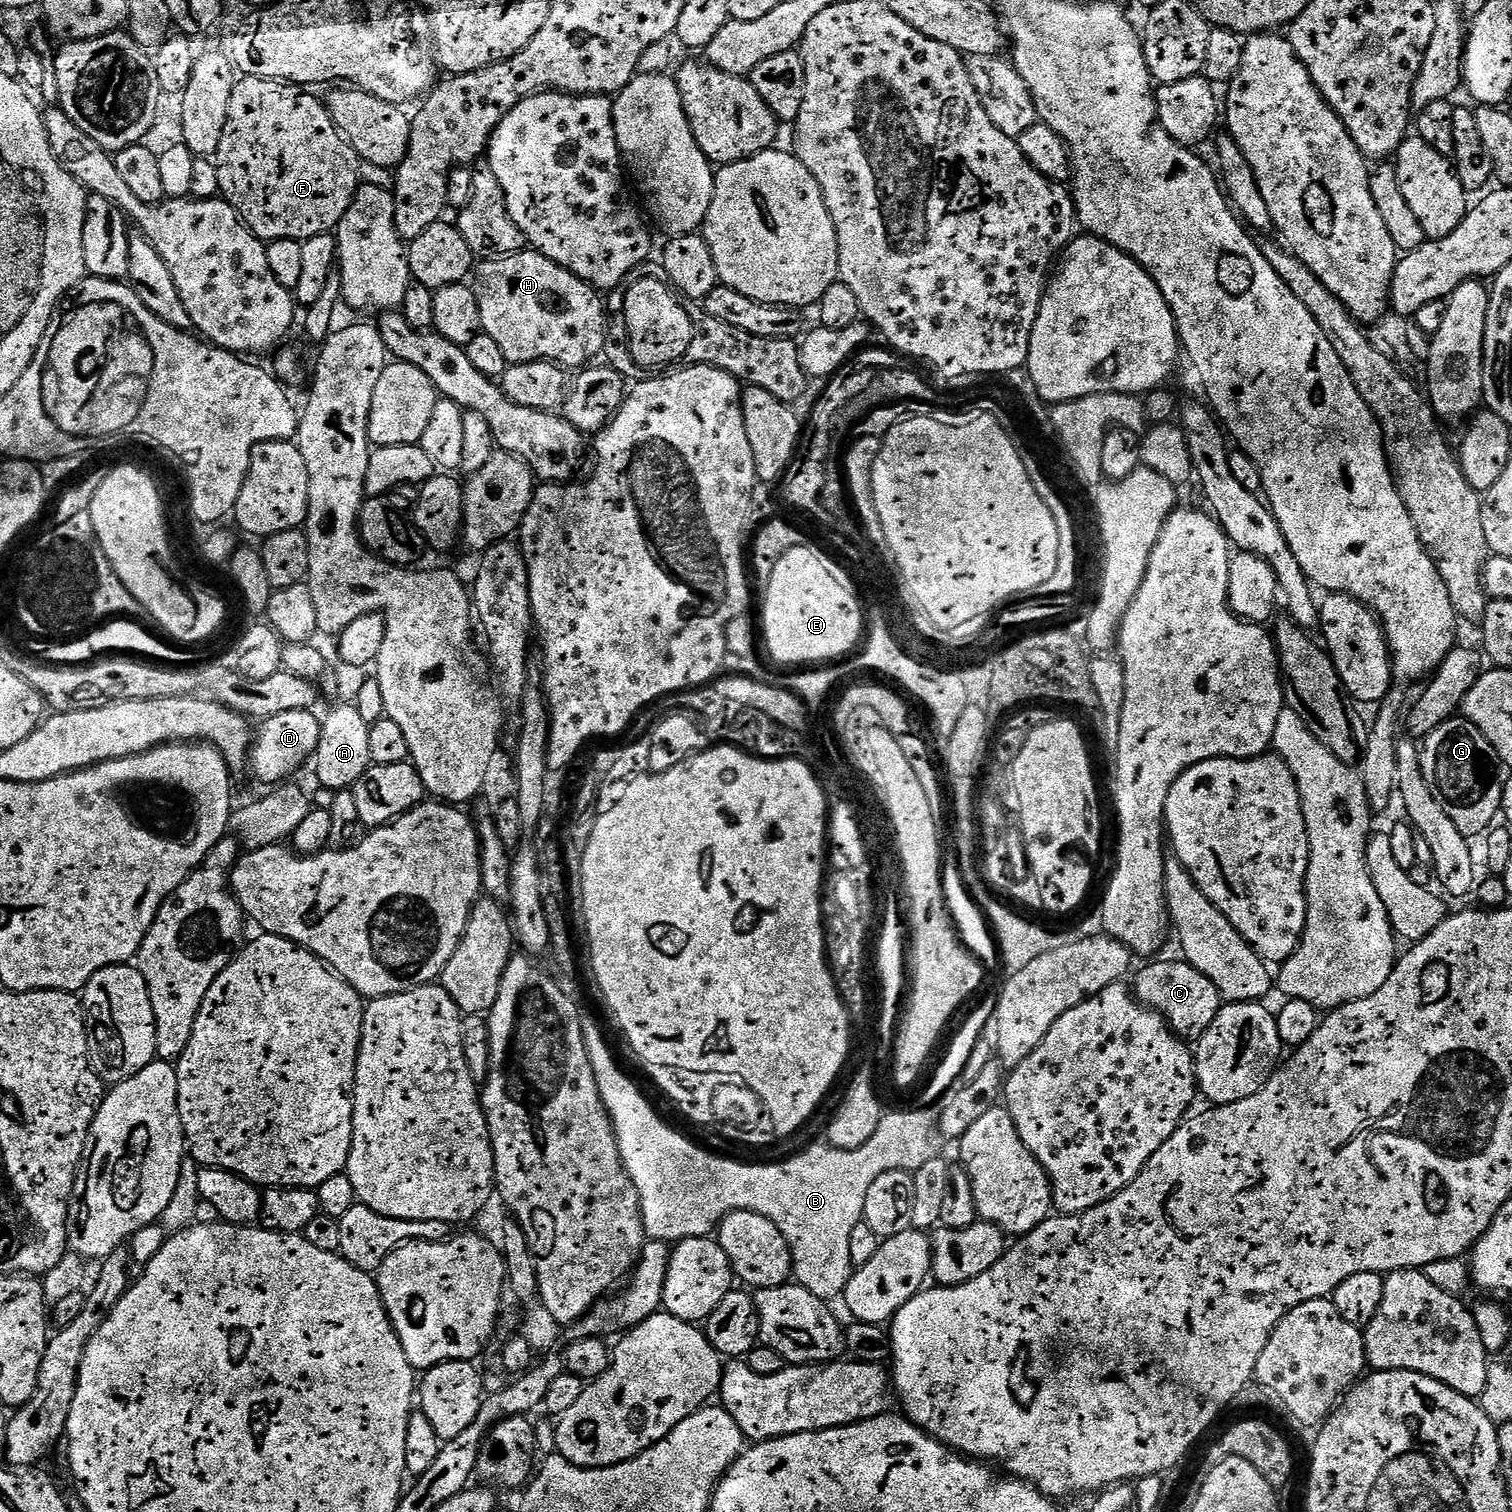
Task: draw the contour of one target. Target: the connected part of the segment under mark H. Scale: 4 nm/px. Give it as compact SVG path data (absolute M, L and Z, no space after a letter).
M525 250L513 256L488 258L475 273L474 291L478 298L480 326L483 332L490 334L502 354L506 354L509 364L525 364L535 360L550 360L565 369L583 369L591 365L592 360L604 350L605 333L608 331L609 317L601 293L585 280L579 280L570 270L558 266L541 252Z

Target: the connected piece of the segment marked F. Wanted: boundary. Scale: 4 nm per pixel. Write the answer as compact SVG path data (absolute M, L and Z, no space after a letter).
M241 75L234 86L234 94L230 94L230 110L226 114L226 130L222 134L220 151L218 153L218 182L220 183L220 196L234 206L236 213L240 215L244 225L249 228L255 236L265 242L269 240L291 240L306 241L315 236L331 233L342 222L342 214L350 210L350 202L354 202L354 194L362 183L360 178L361 158L352 149L344 136L336 129L336 123L332 121L332 115L328 113L328 105L323 99L315 96L315 91L305 90L299 84L290 84L287 80L271 80L261 76Z

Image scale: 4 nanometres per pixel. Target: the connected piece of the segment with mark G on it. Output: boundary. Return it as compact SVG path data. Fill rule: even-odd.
M1453 718L1423 737L1420 765L1434 798L1442 802L1442 810L1446 810L1464 836L1483 837L1497 823L1504 802L1506 773L1501 767L1500 755L1474 722L1467 718Z

